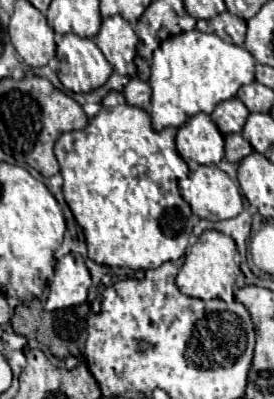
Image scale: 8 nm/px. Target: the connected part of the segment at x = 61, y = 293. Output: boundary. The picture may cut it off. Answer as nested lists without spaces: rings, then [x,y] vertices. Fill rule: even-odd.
[[[79,253],[63,255],[55,265],[55,277],[49,283],[49,297],[45,301],[45,311],[85,303],[89,287],[91,287],[91,275],[85,267],[83,257]]]

